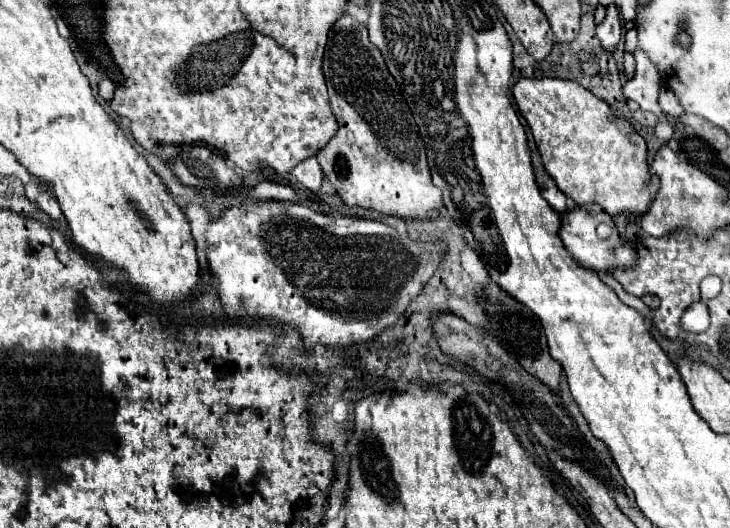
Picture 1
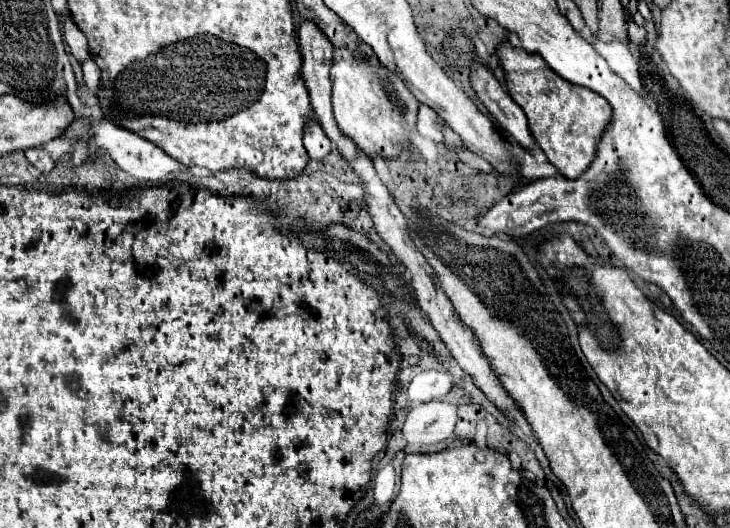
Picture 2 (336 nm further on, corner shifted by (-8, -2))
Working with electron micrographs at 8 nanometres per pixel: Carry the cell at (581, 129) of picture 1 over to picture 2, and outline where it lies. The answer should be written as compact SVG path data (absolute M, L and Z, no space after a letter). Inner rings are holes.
M502 43L498 47L498 57L506 71L508 93L526 113L536 143L548 161L560 171L560 175L566 179L578 179L596 159L598 141L604 135L608 121L612 119L612 107L604 101L602 95L594 93L592 89L572 85L548 69L548 65L538 55L526 53L520 47Z

